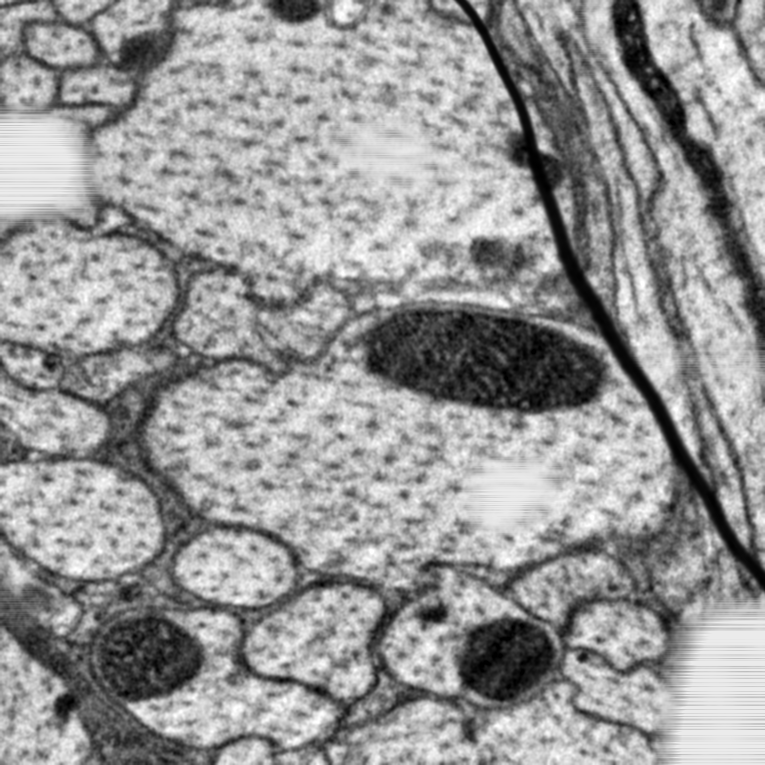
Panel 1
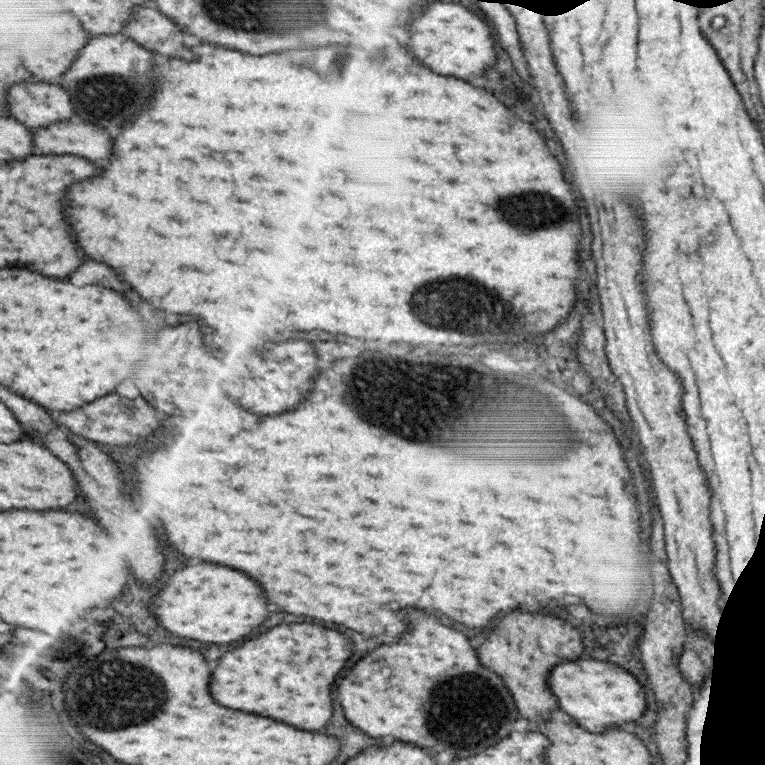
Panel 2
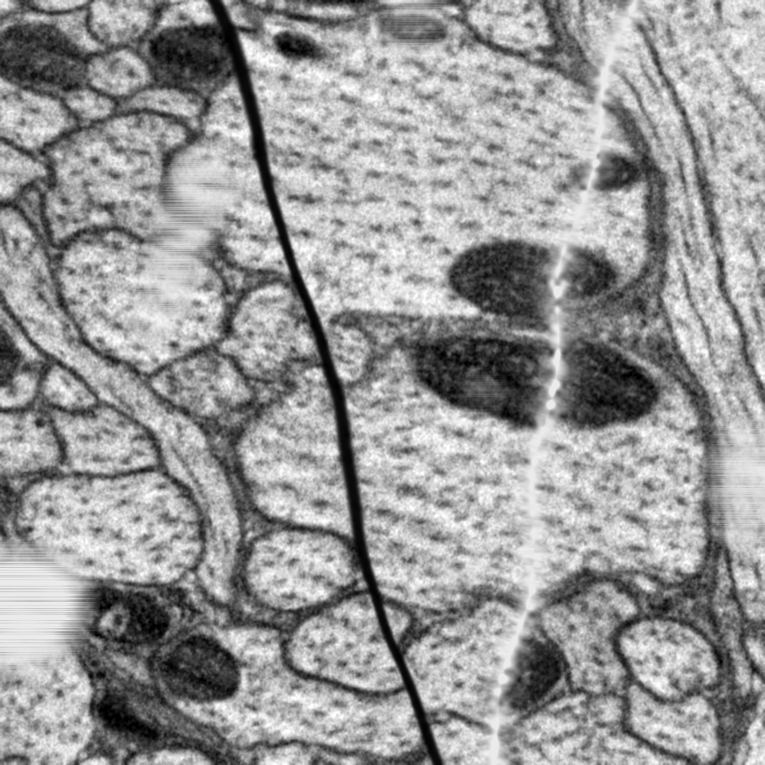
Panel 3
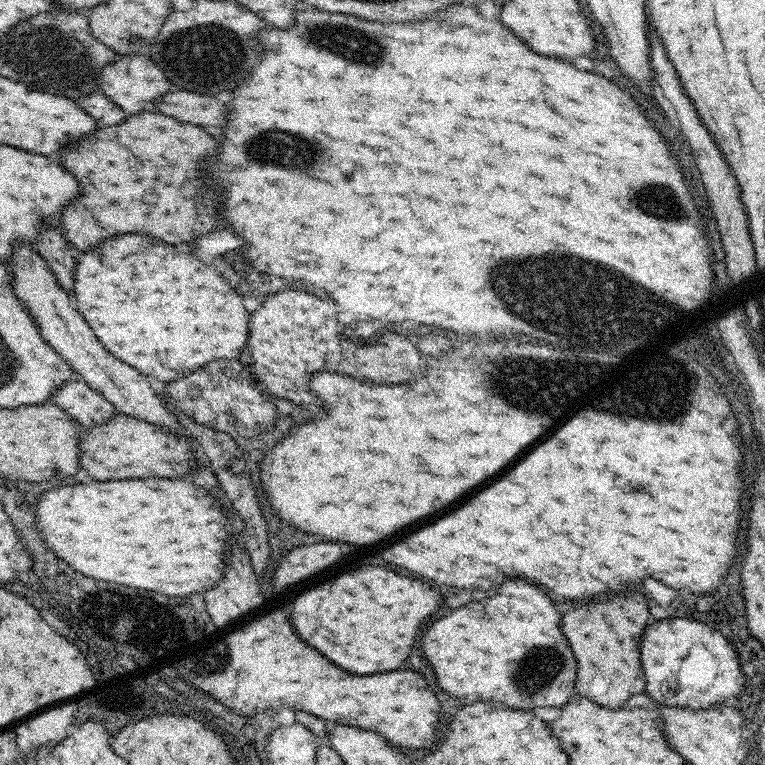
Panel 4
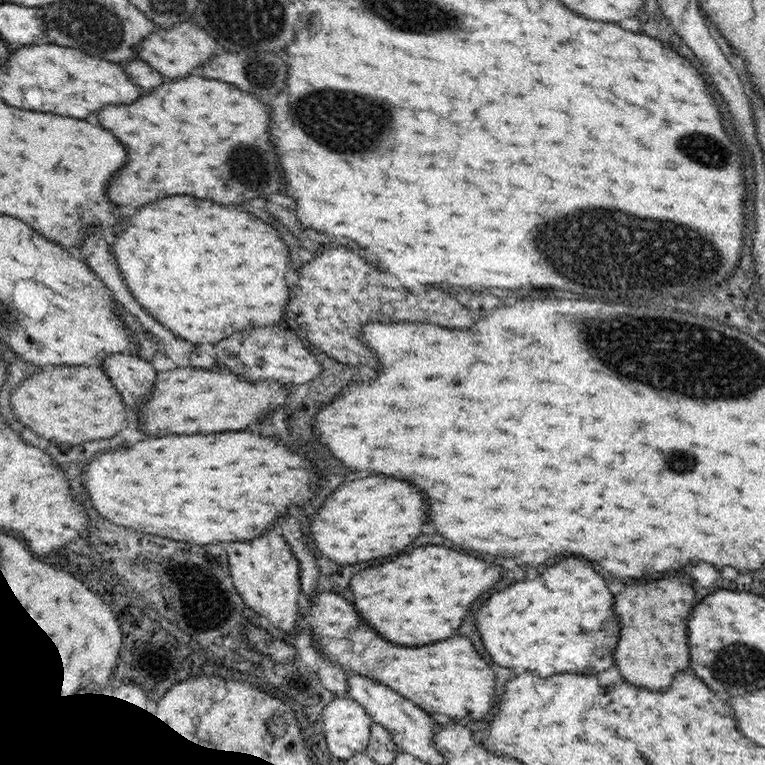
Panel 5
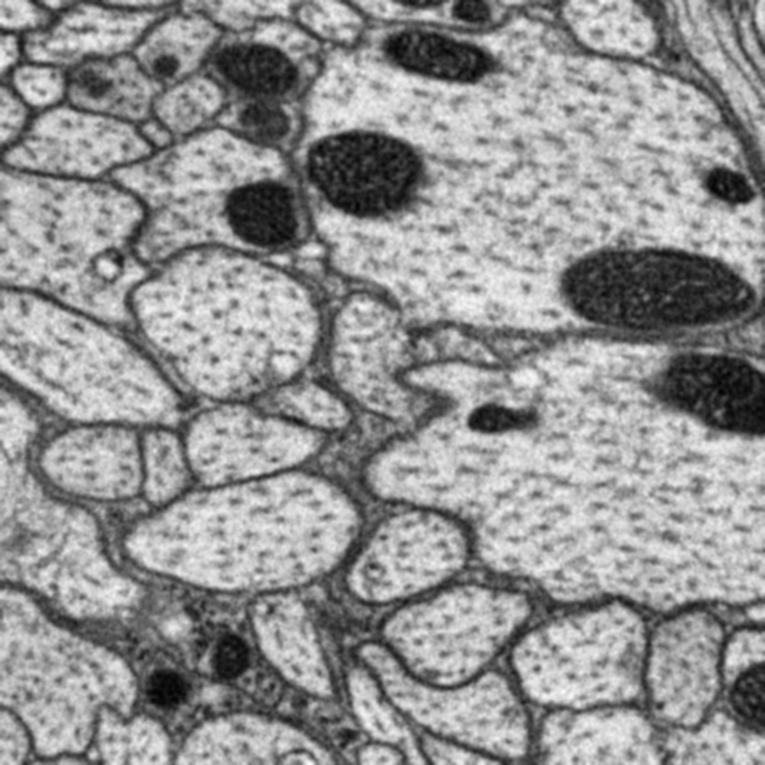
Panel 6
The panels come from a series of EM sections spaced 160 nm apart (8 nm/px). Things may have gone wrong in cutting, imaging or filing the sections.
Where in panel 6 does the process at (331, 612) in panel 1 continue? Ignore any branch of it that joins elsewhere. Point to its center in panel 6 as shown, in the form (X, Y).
(445, 640)

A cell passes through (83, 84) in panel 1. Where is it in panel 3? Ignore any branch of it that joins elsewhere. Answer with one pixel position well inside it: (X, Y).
(175, 102)

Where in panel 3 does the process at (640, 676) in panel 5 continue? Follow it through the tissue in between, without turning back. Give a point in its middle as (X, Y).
(585, 629)

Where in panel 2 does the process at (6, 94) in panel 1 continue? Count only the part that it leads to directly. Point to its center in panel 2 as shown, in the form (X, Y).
(6, 138)

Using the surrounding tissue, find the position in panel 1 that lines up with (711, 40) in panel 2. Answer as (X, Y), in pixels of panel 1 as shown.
(739, 0)

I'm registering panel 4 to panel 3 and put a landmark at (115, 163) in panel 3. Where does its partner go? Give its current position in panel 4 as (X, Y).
(108, 163)

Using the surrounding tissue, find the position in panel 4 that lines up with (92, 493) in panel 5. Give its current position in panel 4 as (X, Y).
(71, 536)

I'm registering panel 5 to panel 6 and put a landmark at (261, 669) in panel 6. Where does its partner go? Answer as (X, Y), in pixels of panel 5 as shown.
(245, 621)

